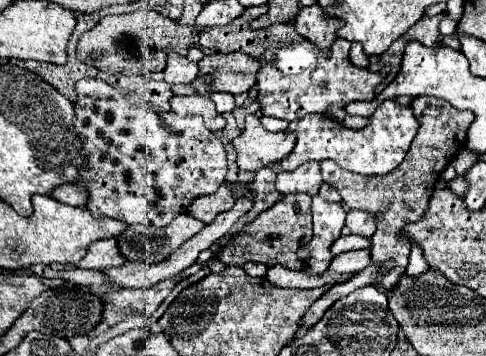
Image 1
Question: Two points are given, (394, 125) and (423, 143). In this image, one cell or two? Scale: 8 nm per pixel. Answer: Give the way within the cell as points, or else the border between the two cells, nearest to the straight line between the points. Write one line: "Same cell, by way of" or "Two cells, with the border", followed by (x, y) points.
Two cells, with the border (372, 176), (388, 175), (404, 161), (407, 151), (410, 149), (411, 143), (420, 127), (419, 120), (413, 113), (410, 105)

